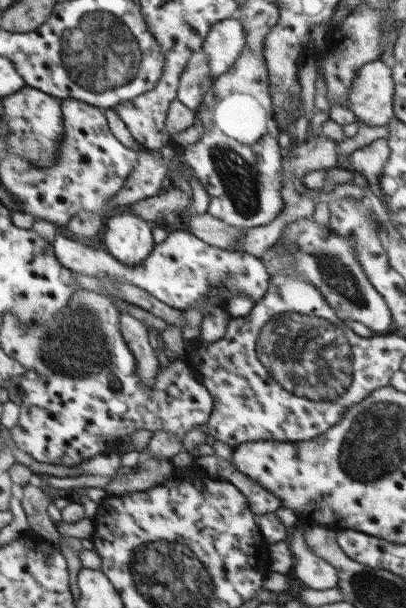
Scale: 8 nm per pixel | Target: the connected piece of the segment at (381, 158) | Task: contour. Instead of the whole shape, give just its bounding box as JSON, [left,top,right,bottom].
[338,139,389,199]

